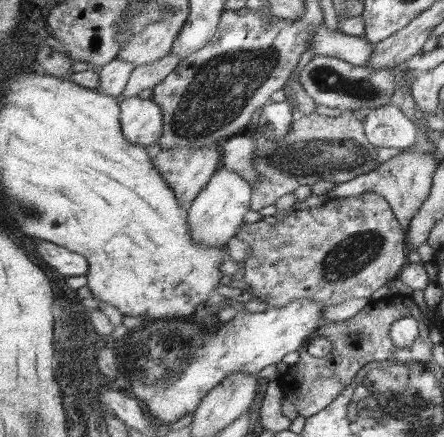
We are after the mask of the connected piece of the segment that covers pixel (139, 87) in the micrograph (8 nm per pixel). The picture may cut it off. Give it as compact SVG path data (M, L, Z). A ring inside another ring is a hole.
M169 53L156 63L137 66L132 72L127 86L123 91L123 100L138 97L143 90L151 89L161 83L167 75L181 63L181 58Z

